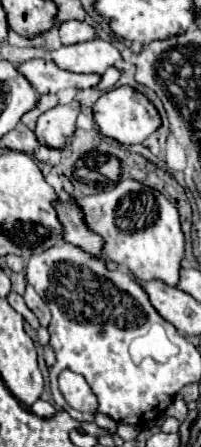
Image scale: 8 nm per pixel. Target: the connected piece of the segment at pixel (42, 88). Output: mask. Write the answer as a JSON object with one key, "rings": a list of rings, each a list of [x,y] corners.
{"rings":[[[31,59],[19,65],[19,71],[33,83],[33,89],[37,93],[57,93],[61,89],[89,89],[99,81],[99,75],[81,75],[71,73],[53,63],[53,59]]]}

